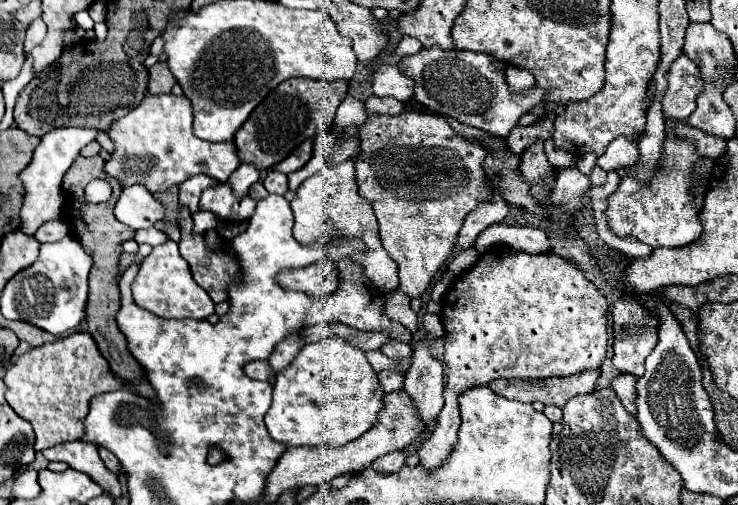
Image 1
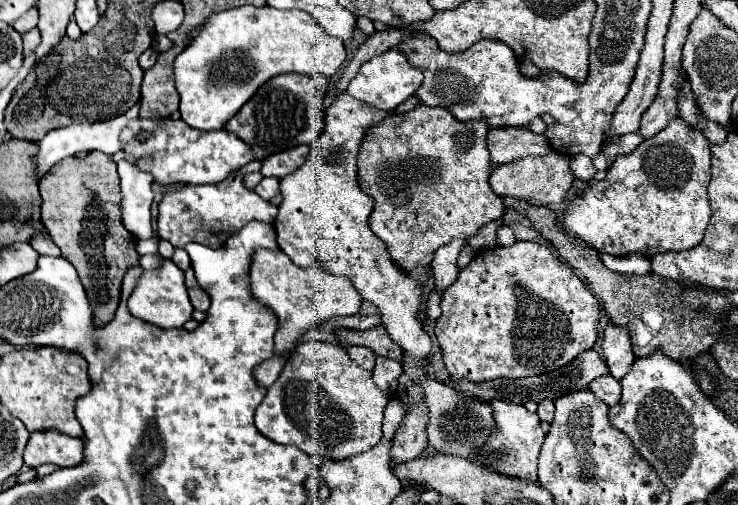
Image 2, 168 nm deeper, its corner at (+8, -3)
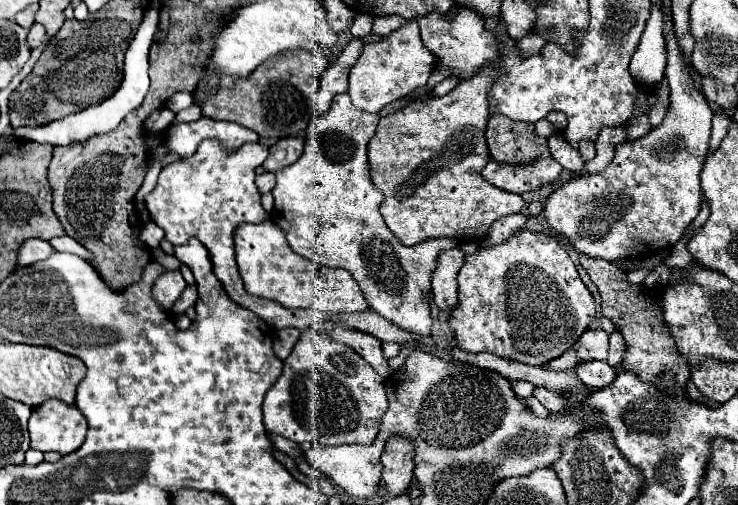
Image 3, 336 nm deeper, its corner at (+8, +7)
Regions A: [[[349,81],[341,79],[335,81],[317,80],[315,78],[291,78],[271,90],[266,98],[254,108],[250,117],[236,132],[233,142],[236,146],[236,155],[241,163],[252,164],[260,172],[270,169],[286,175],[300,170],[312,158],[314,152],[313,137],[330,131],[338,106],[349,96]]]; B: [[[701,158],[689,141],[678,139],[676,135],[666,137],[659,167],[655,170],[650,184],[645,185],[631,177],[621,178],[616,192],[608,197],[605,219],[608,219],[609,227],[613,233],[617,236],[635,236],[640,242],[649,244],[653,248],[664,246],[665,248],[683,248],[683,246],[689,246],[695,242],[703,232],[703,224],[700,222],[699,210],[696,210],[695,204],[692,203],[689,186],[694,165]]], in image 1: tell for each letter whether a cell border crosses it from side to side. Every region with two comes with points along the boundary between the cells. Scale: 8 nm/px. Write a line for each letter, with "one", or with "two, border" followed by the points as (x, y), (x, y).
A: two, border (311, 139), (305, 139), (301, 142), (273, 168)
B: one

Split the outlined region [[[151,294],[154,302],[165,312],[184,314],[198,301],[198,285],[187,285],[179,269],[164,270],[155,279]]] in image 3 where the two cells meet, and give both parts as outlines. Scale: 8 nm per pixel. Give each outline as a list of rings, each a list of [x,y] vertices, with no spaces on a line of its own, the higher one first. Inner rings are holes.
[[[179,269],[164,270],[152,285],[152,298],[162,310],[172,313],[173,306],[184,292],[185,287],[187,283]]]
[[[196,283],[187,285],[187,287],[184,288],[184,292],[182,292],[182,295],[180,295],[180,298],[178,298],[173,306],[173,315],[184,314],[188,308],[196,305],[196,301],[198,301],[198,285]]]

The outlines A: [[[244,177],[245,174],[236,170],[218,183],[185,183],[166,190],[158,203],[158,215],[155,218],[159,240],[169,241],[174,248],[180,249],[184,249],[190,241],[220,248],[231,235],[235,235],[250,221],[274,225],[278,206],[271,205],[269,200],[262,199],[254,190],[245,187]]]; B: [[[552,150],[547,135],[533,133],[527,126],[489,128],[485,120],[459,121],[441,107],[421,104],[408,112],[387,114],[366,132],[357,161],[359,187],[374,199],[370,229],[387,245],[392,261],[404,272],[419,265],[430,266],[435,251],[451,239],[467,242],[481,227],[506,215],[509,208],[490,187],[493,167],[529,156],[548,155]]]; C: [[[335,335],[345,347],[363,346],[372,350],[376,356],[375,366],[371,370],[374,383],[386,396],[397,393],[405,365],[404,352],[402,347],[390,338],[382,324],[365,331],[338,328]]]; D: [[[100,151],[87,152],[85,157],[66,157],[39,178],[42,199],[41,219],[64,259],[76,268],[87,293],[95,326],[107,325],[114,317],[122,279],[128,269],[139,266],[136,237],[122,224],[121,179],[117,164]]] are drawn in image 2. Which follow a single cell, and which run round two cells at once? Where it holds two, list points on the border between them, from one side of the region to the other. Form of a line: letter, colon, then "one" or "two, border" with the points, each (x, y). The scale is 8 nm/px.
A: one
B: two, border (489, 128), (486, 134), (486, 147), (490, 155), (490, 162), (494, 166)
C: two, border (376, 356), (378, 354), (389, 356), (402, 365)
D: one

